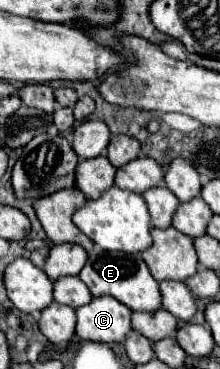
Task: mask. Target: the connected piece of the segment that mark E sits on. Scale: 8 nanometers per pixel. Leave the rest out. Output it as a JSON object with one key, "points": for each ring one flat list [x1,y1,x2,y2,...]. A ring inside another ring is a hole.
{"points":[[95,247,89,253,87,265,79,273,79,279,89,287,93,297,109,295,121,301,123,305,131,307,131,311,159,311,161,309,161,291,159,283,153,279,153,275,147,269,147,263,139,253,115,253,115,251,103,251]]}

